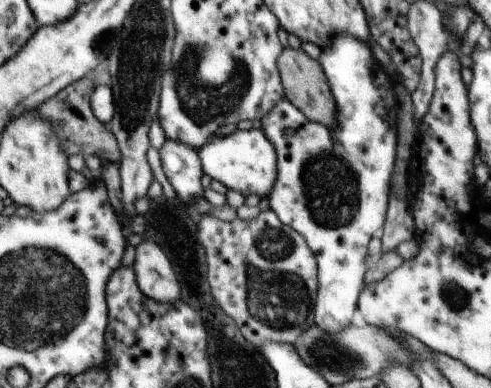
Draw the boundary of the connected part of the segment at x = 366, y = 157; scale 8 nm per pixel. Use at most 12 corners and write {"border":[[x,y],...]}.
{"border":[[336,33],[316,60],[335,129],[283,99],[270,210],[320,261],[316,327],[358,307],[384,223],[396,97]]}

